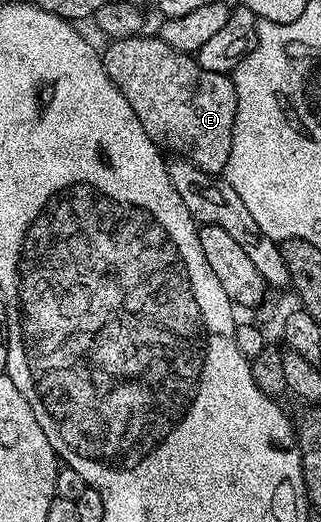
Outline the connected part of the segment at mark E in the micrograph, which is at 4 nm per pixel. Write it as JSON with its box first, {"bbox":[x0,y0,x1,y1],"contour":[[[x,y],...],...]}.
{"bbox":[102,35,236,175],"contour":[[[137,35],[121,41],[112,41],[102,56],[106,75],[122,91],[126,103],[130,103],[134,115],[138,115],[138,123],[146,127],[146,135],[161,150],[189,161],[194,167],[213,175],[223,174],[226,163],[230,159],[230,147],[234,135],[234,119],[236,118],[236,88],[231,76],[226,73],[206,71],[197,62],[195,56],[174,51],[159,35],[144,37]]]}

